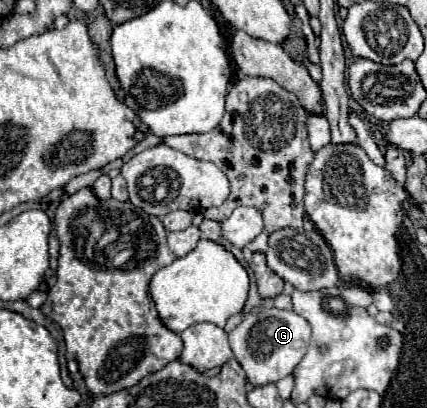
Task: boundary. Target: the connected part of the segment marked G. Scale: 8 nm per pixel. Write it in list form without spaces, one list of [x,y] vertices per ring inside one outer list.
[[[265,307],[259,313],[247,313],[245,319],[229,333],[229,343],[235,359],[247,373],[247,379],[253,385],[265,385],[277,383],[281,377],[293,373],[293,369],[305,357],[309,337],[311,337],[309,323],[301,315],[277,307]]]

